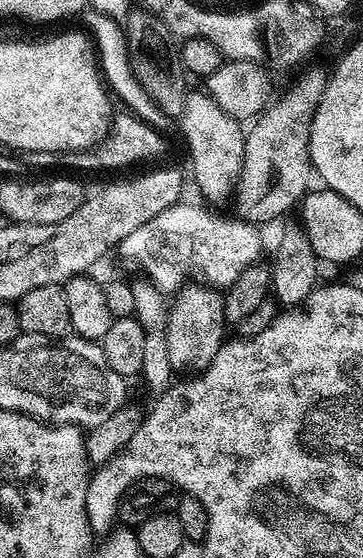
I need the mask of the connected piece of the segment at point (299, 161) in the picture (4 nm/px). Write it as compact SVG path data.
M311 68L308 72L301 73L292 82L291 89L280 100L278 97L246 129L243 165L233 189L234 215L238 219L245 220L248 224L264 226L270 220L285 215L307 195L312 187L311 180L313 181L311 151L307 148L311 141L311 123L325 94L328 79L328 69Z

